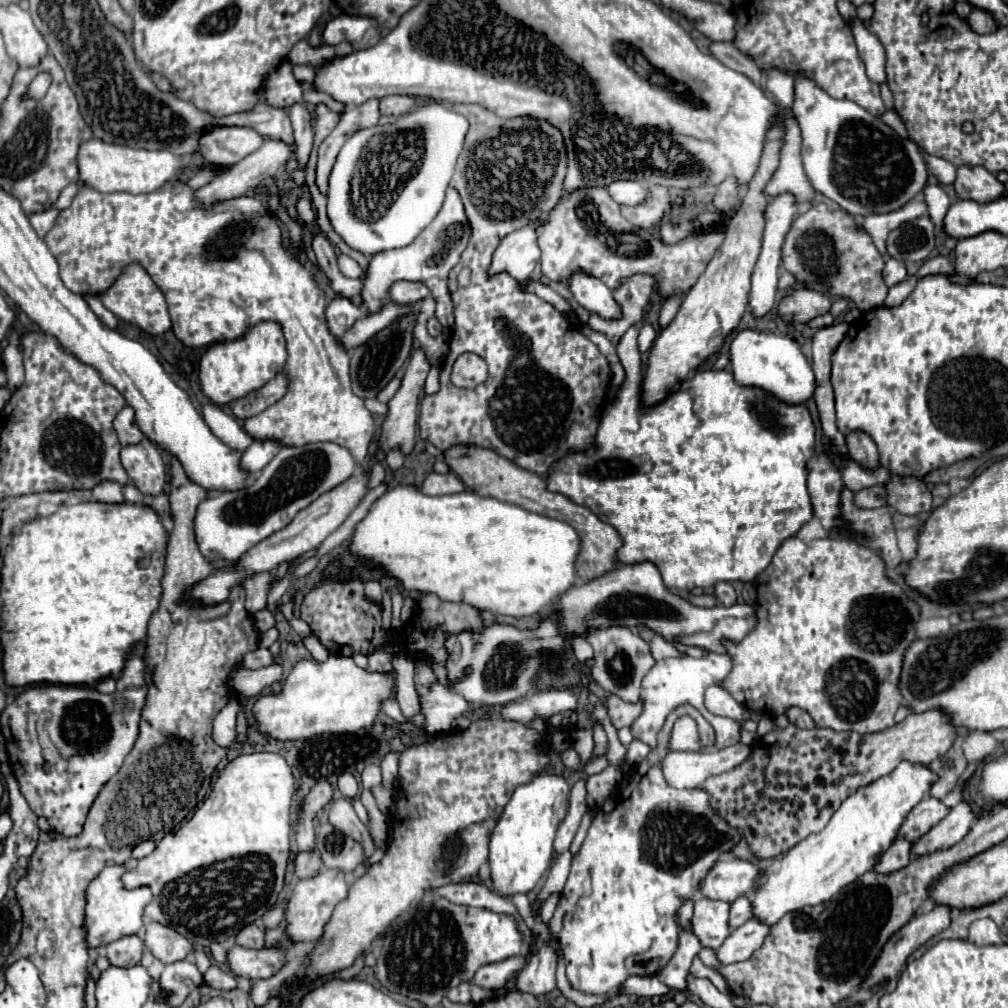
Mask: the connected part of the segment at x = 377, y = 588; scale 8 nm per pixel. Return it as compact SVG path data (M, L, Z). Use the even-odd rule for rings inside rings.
M370 580L366 582L364 592L366 597L373 602L377 604L380 604L382 602L383 591L379 581Z

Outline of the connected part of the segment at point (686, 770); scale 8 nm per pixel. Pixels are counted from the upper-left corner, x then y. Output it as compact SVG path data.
M734 744L710 752L670 752L662 760L662 772L674 788L696 788L708 776L726 772L750 756L750 746Z

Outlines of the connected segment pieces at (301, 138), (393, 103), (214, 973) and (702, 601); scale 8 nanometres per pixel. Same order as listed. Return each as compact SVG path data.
M294 104L288 108L292 128L294 128L294 140L296 140L296 156L300 160L300 166L306 164L308 154L312 150L312 138L314 138L314 128L312 128L312 116L306 108L306 104Z
M386 96L380 100L380 114L388 114L388 116L402 116L406 112L410 112L416 106L414 98L408 96Z
M212 964L208 972L204 974L204 984L208 984L210 988L218 988L218 990L232 990L236 988L236 978L224 972L222 968L218 968L216 964Z
M680 592L680 596L682 596L682 598L686 598L688 602L696 604L696 606L706 606L706 608L712 608L712 606L716 606L716 604L718 604L718 600L716 600L714 596L708 596L708 594L694 596L694 594L690 594L690 592Z

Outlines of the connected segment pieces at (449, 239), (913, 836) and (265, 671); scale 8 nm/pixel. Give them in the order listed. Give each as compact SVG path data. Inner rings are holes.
M448 188L446 200L438 216L418 234L418 238L398 250L386 250L378 252L370 258L368 268L362 278L362 304L354 304L346 296L336 296L328 308L326 308L326 322L334 336L342 336L346 330L354 326L356 320L366 318L370 314L376 314L384 308L384 304L390 300L390 286L398 280L412 280L412 282L424 282L432 290L432 294L438 294L438 318L440 322L448 322L444 326L454 326L454 314L452 314L452 300L448 294L448 274L450 270L460 262L460 256L468 244L470 238L470 226L460 202L460 196L454 188Z
M926 796L920 804L916 804L910 810L910 814L906 816L906 820L902 822L902 826L898 830L898 836L908 842L916 842L934 824L938 824L946 814L948 814L948 808L940 800Z
M276 662L276 664L272 664L268 668L260 668L260 670L236 668L236 672L232 672L232 676L230 676L230 684L238 694L252 698L252 696L258 696L264 688L278 682L280 678L282 678L282 666Z

